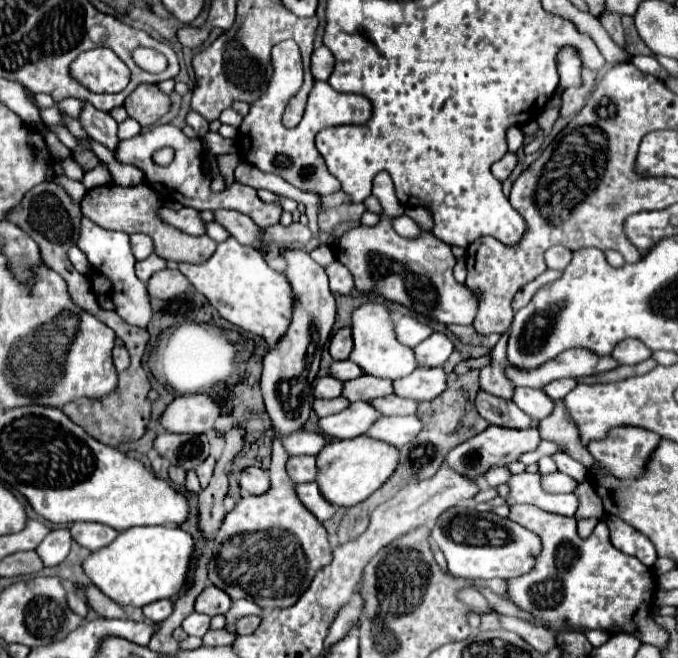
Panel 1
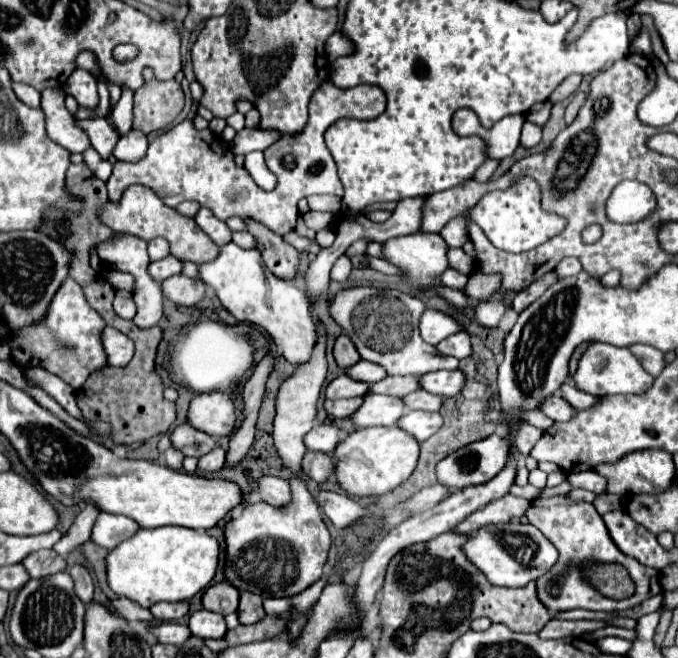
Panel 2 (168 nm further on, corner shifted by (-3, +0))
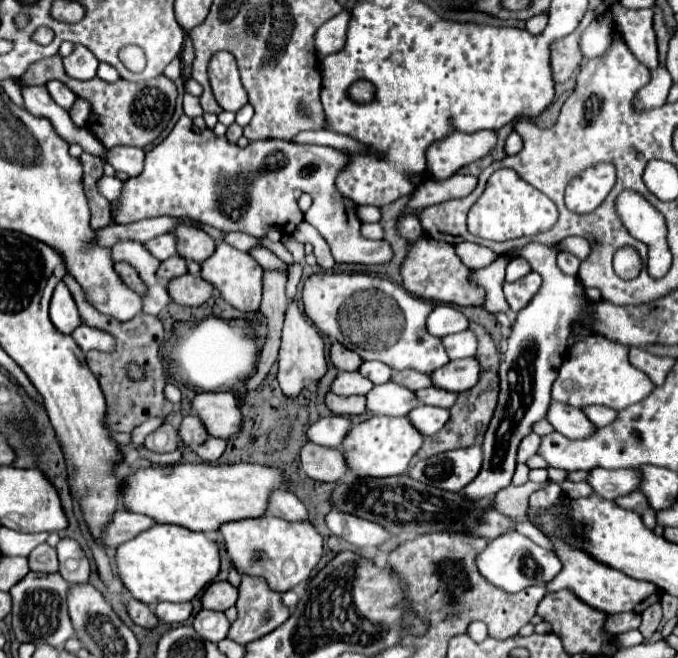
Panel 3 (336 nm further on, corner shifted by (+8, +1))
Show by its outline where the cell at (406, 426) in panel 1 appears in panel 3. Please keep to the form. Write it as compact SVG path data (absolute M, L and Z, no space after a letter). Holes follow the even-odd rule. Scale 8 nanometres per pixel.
M419 406L413 412L407 414L407 418L413 422L413 426L423 434L423 436L431 436L435 432L439 432L447 420L449 420L449 410L445 408L437 408L437 406Z

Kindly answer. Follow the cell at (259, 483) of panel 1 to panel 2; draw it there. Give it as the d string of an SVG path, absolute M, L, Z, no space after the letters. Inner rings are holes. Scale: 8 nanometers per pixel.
M264 475L258 479L258 493L262 497L262 501L274 505L274 507L282 507L290 501L290 487L286 479L280 477L272 477L272 475Z

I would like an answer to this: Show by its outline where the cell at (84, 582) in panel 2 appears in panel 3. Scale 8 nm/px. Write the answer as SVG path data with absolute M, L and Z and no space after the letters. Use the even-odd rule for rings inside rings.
M61 538L57 544L57 554L59 554L59 574L69 584L85 584L89 580L91 572L89 560L77 540Z

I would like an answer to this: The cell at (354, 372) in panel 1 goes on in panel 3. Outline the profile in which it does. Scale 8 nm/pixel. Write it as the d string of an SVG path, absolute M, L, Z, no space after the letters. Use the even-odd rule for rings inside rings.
M363 362L359 372L363 376L367 376L373 384L385 384L393 376L393 370L387 364L381 364L381 362Z

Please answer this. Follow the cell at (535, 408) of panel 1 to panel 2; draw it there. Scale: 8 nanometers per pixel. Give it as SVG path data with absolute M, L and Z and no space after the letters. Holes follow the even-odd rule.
M556 393L552 397L548 397L548 401L544 401L544 405L540 405L540 411L554 421L566 421L574 413L574 409Z

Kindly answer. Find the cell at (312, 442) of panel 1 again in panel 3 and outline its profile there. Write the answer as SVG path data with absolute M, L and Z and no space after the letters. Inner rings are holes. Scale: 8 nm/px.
M333 414L327 418L319 418L315 424L311 424L307 430L307 438L319 446L337 448L349 430L351 430L351 418Z

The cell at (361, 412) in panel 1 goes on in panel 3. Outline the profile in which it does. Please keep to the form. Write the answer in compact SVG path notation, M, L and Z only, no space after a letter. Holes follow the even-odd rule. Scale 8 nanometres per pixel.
M393 382L375 386L367 394L367 410L371 414L407 416L417 406L419 404L415 392L409 392L409 388L401 388L401 384L393 384Z

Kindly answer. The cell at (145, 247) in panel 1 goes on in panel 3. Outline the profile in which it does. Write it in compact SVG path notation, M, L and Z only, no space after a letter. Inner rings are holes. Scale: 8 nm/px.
M175 234L157 236L157 238L149 240L149 242L145 242L145 246L159 260L167 260L169 256L175 256L177 254L177 238L175 238Z

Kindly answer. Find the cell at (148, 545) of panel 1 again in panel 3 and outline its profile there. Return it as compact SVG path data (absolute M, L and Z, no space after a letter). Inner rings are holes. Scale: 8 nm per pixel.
M157 524L115 550L117 576L127 592L145 602L191 602L219 574L219 548L203 532L173 524Z

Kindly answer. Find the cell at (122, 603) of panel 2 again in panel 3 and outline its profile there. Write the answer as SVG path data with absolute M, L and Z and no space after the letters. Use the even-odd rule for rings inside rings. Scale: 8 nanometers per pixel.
M131 598L131 600L127 602L127 610L129 610L131 620L133 620L135 624L147 628L147 630L153 630L153 628L157 626L157 622L159 622L157 616L151 612L151 608L149 608L147 604L141 604L141 602L135 600L135 598Z

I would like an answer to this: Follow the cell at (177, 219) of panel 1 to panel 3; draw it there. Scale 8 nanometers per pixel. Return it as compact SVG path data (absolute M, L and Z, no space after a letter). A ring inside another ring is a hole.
M229 232L227 238L225 238L225 242L231 244L233 248L241 250L241 252L249 252L251 248L259 246L259 240L253 238L253 236L249 236L249 234L245 234L245 232Z

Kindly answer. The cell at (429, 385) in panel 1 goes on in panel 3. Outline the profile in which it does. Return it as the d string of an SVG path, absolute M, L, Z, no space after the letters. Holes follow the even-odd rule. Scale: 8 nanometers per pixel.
M463 358L463 360L453 360L443 368L435 370L431 378L433 378L433 386L437 388L451 392L465 392L473 388L473 384L477 384L479 372L481 366L477 364L475 358Z

